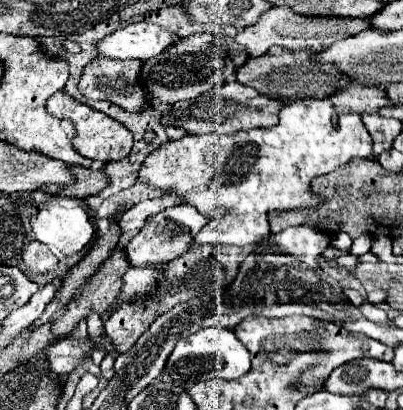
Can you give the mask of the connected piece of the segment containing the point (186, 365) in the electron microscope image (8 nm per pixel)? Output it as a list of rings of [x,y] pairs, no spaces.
[[[204,328],[196,334],[182,338],[166,362],[166,372],[180,384],[194,384],[208,378],[240,378],[250,370],[250,354],[244,344],[228,328]]]

